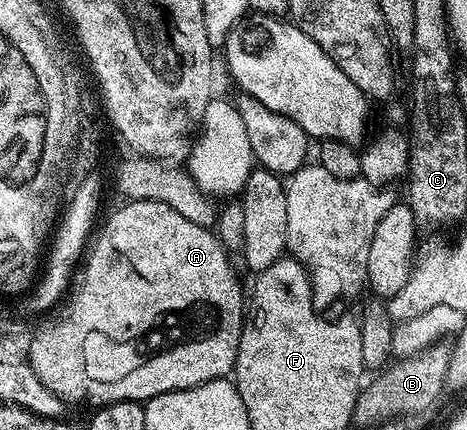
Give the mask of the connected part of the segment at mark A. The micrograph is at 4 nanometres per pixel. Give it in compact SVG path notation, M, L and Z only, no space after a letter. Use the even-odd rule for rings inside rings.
M129 200L129 201L126 201L126 202L123 202L123 203L120 203L120 205L121 205L121 206L120 206L120 208L119 208L119 209L117 209L117 210L116 210L116 212L115 212L115 213L113 213L113 214L112 214L112 216L111 216L111 217L109 217L109 218L108 218L108 220L107 220L107 221L105 221L105 222L104 222L104 224L103 224L103 229L101 229L101 230L100 230L100 232L99 232L99 237L97 237L97 238L96 238L96 240L95 240L95 245L93 245L93 244L94 244L94 240L93 240L93 243L92 243L92 244L91 244L91 245L90 245L90 248L89 248L89 251L88 251L88 252L87 252L87 253L86 253L86 256L85 256L85 262L86 262L86 260L87 260L87 265L85 265L85 266L84 266L84 264L83 264L83 265L82 265L82 268L81 268L81 272L82 272L82 270L83 270L83 281L81 281L81 282L80 282L80 284L79 284L79 289L77 289L77 290L76 290L76 292L75 292L75 293L73 293L73 292L74 292L74 291L72 291L72 292L71 292L71 293L70 293L70 296L69 296L69 299L70 299L70 298L71 298L71 301L69 301L69 302L68 302L68 304L67 304L67 309L65 309L65 310L64 310L64 312L63 312L63 313L61 313L61 314L60 314L60 316L55 316L55 315L52 315L52 316L51 316L51 317L50 317L50 318L47 318L47 319L51 319L51 318L52 318L52 320L47 320L47 321L45 321L45 322L44 322L44 324L43 324L43 321L42 321L42 323L40 323L40 324L39 324L39 325L38 325L38 328L37 328L37 331L36 331L36 332L35 332L35 333L34 333L34 336L33 336L33 338L32 338L32 346L31 346L31 353L30 353L30 357L29 357L29 363L30 363L30 366L31 366L31 369L32 369L32 370L33 370L33 371L35 371L35 373L36 373L36 374L37 374L37 376L38 376L38 377L39 377L39 378L41 378L41 382L45 382L45 386L49 386L49 388L50 388L50 389L51 389L51 390L53 390L53 392L54 392L54 393L55 393L55 394L57 394L57 395L58 395L58 396L60 396L60 397L62 397L62 399L63 399L63 400L64 400L64 401L65 401L65 402L66 402L66 403L67 403L67 404L68 404L68 405L71 405L71 404L91 404L91 405L90 405L90 406L102 406L102 405L104 405L104 404L116 404L116 403L117 403L117 402L125 402L125 401L126 401L126 400L137 400L137 401L140 401L140 402L146 402L146 401L149 401L149 400L151 400L151 399L152 399L152 398L153 398L153 397L155 397L155 396L156 396L156 395L157 395L157 394L169 394L169 393L170 393L170 392L176 392L176 391L177 391L177 390L189 390L189 389L190 389L190 388L196 388L196 387L197 387L197 386L201 386L201 385L202 385L202 384L204 384L204 383L205 383L205 382L213 382L213 381L214 381L214 380L222 380L222 379L224 379L224 378L227 378L227 377L230 377L230 376L231 376L231 375L232 375L232 372L233 372L233 369L234 369L234 366L235 366L235 359L236 359L236 358L237 358L237 346L238 346L238 345L239 345L239 339L240 339L240 338L241 338L241 334L242 334L242 333L243 333L243 325L244 325L244 323L245 323L245 288L242 288L242 286L241 286L241 285L239 285L239 280L238 280L238 278L237 278L237 277L235 277L235 272L234 272L234 270L233 270L233 269L231 269L231 260L232 260L232 257L231 257L231 256L230 256L230 255L229 255L229 253L228 253L228 251L227 251L227 249L226 249L226 248L223 248L223 246L222 246L222 242L221 242L221 241L219 241L219 237L217 237L217 236L216 236L216 233L215 233L215 232L214 232L214 231L212 231L212 229L210 229L210 228L202 228L202 227L201 227L201 226L197 226L197 222L189 222L189 218L185 218L185 217L184 217L184 216L182 216L182 215L181 215L181 214L177 214L177 210L173 210L173 209L172 209L172 208L170 208L170 207L169 207L169 206L165 206L165 205L164 205L164 204L162 204L162 203L161 203L161 202L153 202L153 201L152 201L152 200Z

